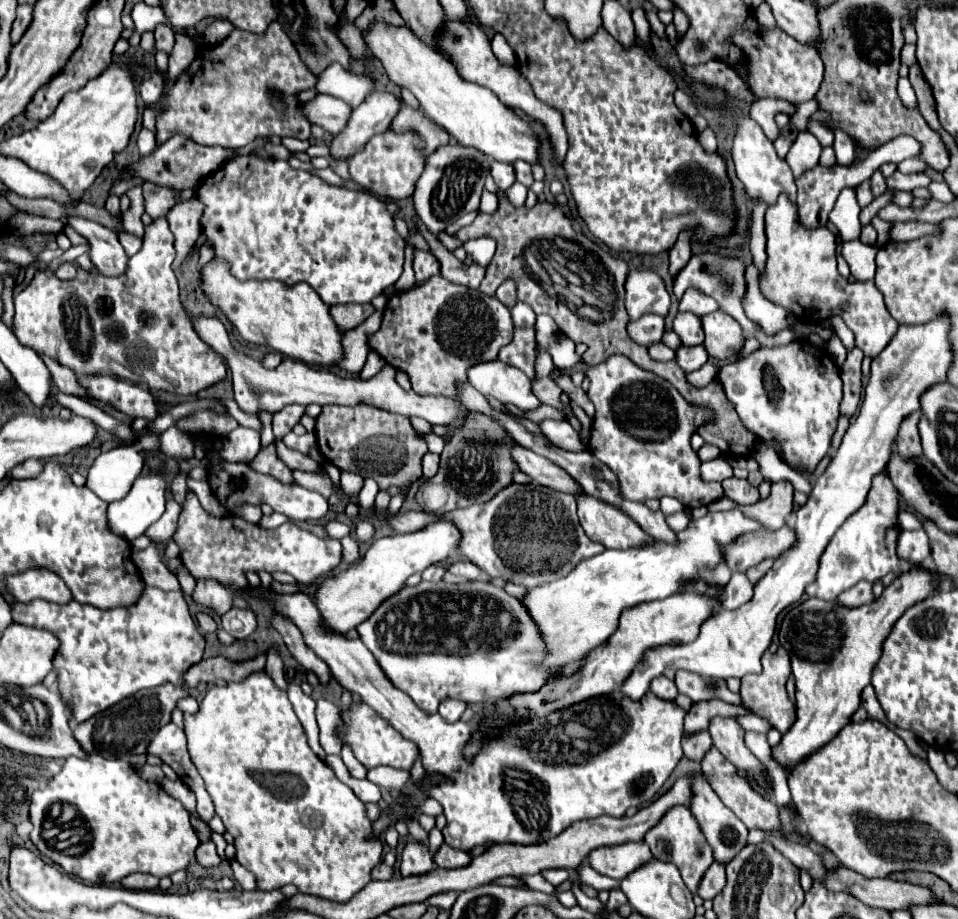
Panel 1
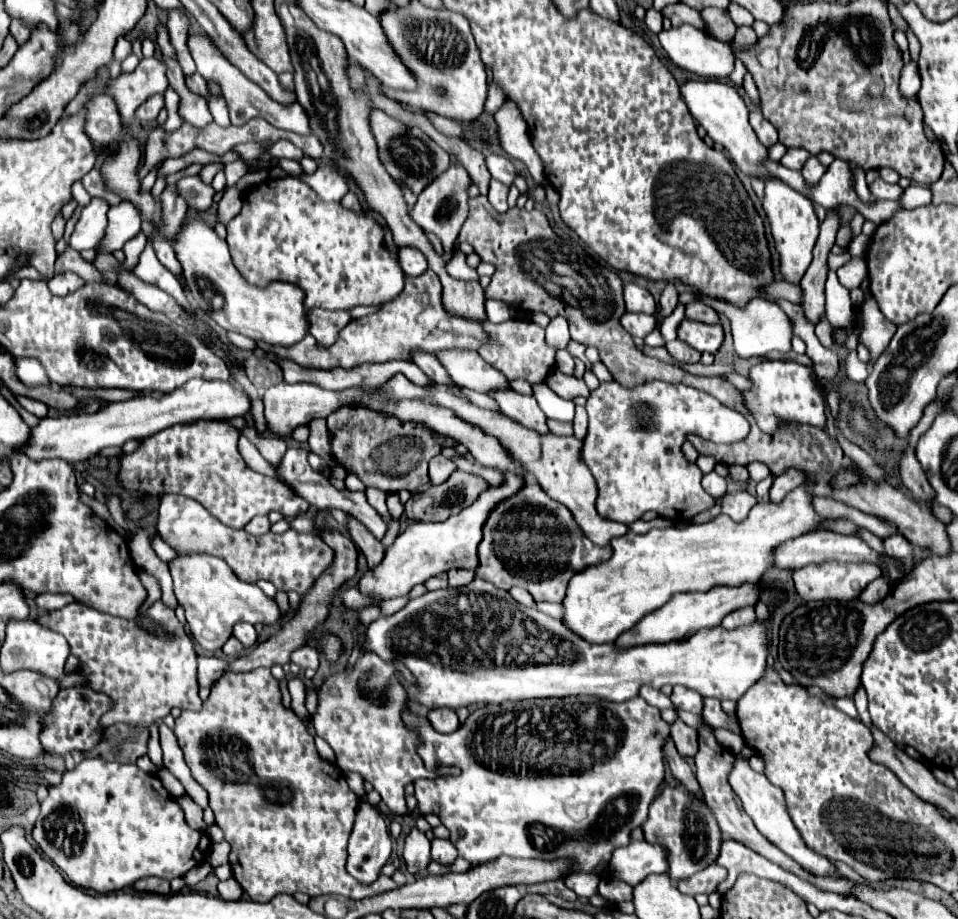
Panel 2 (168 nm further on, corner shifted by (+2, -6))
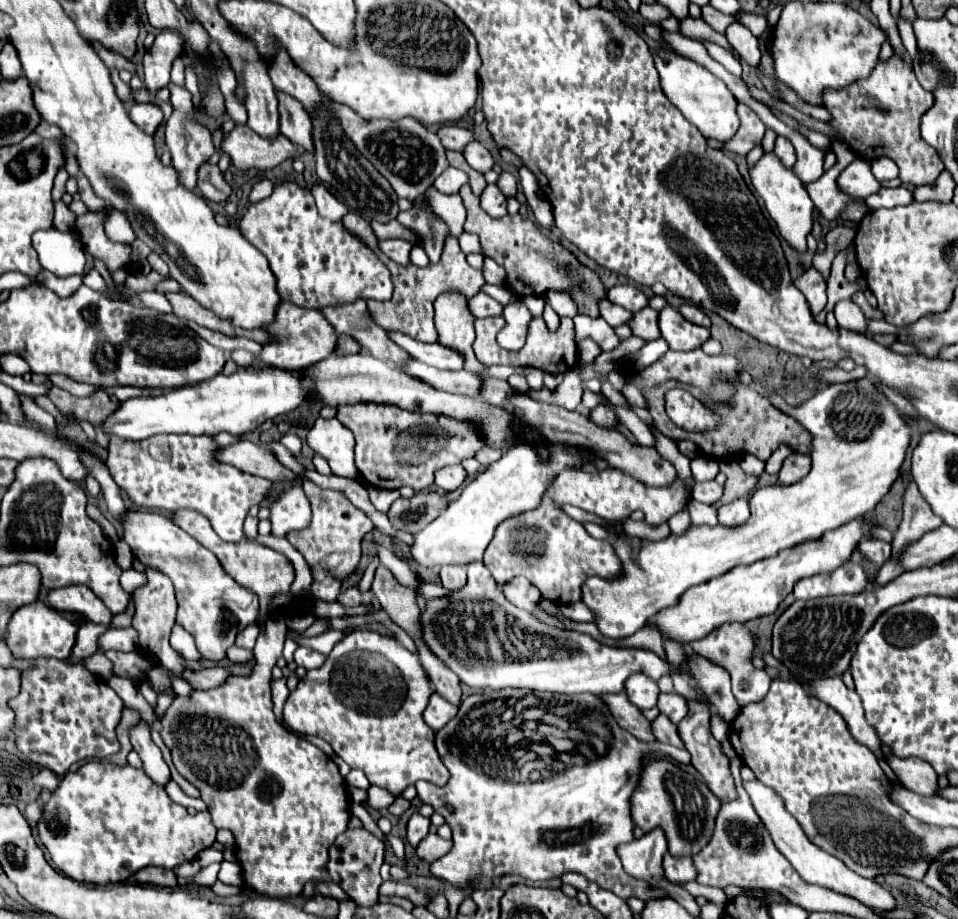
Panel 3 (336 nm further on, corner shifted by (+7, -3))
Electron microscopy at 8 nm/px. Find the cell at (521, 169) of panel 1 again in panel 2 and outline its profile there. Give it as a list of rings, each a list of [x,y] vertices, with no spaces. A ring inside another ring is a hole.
[[[490,154],[490,156],[486,156],[486,166],[488,166],[492,178],[500,180],[500,182],[506,184],[506,186],[512,186],[512,184],[514,184],[514,178],[518,176],[514,164],[512,164],[506,156]]]

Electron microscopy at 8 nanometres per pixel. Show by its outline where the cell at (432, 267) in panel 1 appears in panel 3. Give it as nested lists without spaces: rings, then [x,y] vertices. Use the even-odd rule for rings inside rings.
[[[387,239],[379,241],[379,249],[399,265],[409,265],[409,253],[413,243],[407,239]]]

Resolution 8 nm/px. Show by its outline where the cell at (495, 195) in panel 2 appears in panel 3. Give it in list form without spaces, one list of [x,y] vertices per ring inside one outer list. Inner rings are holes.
[[[487,185],[487,189],[481,195],[481,207],[491,217],[505,217],[507,215],[507,197],[495,185]]]

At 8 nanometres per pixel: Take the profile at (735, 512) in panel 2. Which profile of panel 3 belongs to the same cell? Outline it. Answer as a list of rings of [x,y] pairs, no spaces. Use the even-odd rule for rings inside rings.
[[[745,497],[719,507],[719,525],[723,527],[737,527],[747,519],[749,519],[749,501]]]

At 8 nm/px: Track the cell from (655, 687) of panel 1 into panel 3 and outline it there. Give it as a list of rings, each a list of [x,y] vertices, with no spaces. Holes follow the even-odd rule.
[[[635,673],[625,681],[625,693],[629,697],[629,701],[639,707],[641,711],[651,709],[657,705],[657,695],[659,695],[659,687],[653,679],[649,679],[643,673]]]

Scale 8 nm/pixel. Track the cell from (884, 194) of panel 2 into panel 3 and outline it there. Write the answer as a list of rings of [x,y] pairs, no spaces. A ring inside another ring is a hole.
[[[855,159],[847,169],[841,171],[841,175],[837,177],[837,187],[845,195],[851,195],[857,199],[865,199],[881,189],[879,181],[871,173],[871,167],[861,159]]]

